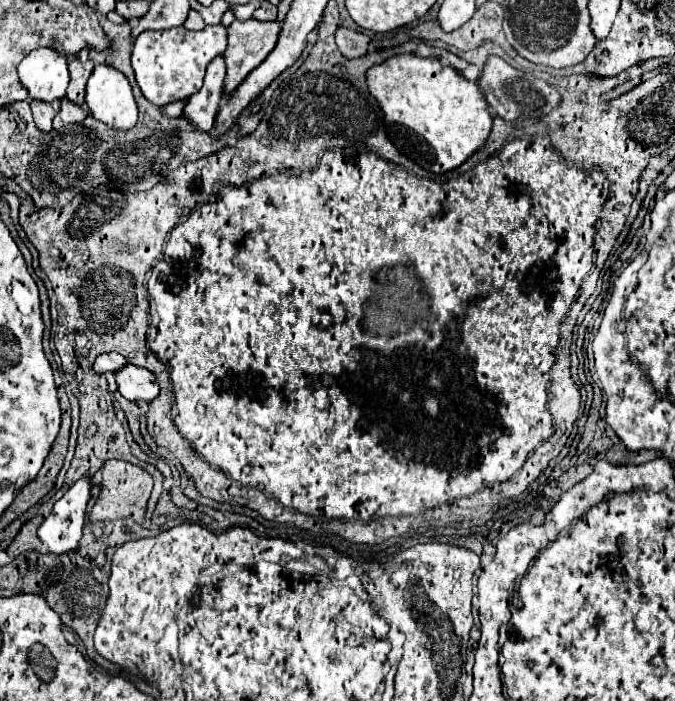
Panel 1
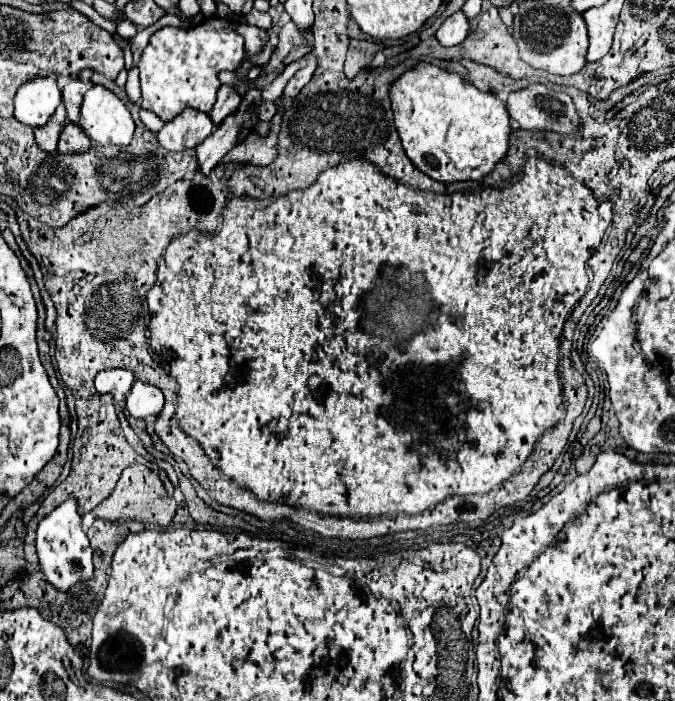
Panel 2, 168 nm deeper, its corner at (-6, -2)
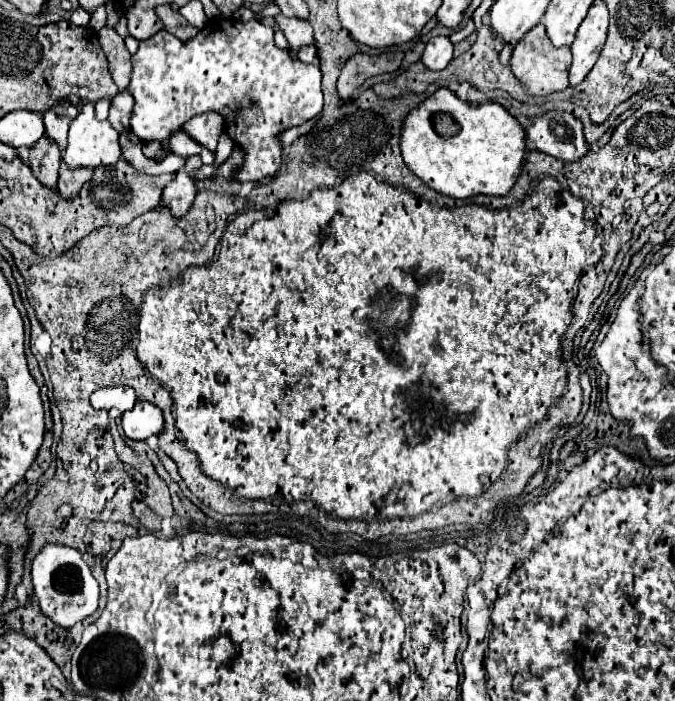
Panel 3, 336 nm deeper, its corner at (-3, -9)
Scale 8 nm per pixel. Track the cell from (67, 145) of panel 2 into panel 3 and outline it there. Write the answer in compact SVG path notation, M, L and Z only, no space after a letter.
M61 162L61 168L59 168L59 182L57 182L57 188L59 188L59 194L63 198L73 198L81 186L91 180L91 174L93 170L85 168L85 170L69 170L69 166L65 166L65 162Z

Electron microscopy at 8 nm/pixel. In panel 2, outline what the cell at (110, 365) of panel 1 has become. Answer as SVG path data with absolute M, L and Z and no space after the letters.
M116 369L116 371L102 371L96 377L96 391L98 393L114 393L120 391L124 395L128 395L130 387L134 383L134 375L130 371L124 369Z

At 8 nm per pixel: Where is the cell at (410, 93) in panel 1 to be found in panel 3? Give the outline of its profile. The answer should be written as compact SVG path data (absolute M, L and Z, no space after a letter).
M439 88L425 102L413 108L405 116L405 126L401 130L401 154L405 164L433 190L447 194L451 198L469 198L475 194L503 196L515 184L521 164L525 160L525 130L501 104L487 102L471 106L459 100L449 88Z

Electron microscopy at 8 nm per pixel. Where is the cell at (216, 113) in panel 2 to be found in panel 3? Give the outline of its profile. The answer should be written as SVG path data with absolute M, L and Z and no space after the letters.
M213 112L193 116L183 126L183 130L187 130L187 134L191 138L195 138L199 144L203 144L209 150L217 148L217 140L219 140L223 128L225 128L225 120L219 114L213 114Z

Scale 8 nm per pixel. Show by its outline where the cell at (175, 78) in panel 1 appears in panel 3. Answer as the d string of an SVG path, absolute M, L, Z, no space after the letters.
M219 20L209 22L195 38L179 40L167 30L159 30L149 40L139 42L137 54L131 56L133 74L129 92L135 98L131 130L141 140L165 140L181 128L189 118L203 112L219 112L233 124L233 130L225 130L235 144L239 144L247 156L243 168L237 172L237 180L243 182L259 182L265 176L277 172L279 156L283 152L277 134L285 128L299 126L311 118L315 118L323 108L321 94L321 70L313 64L303 64L299 60L291 60L289 50L279 50L273 42L273 28L261 24L259 20L239 22L239 20Z

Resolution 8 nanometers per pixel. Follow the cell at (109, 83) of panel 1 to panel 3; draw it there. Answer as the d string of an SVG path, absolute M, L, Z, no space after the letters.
M85 102L79 116L71 122L69 144L63 160L69 168L113 166L121 158L119 132L109 120L95 118L95 104Z

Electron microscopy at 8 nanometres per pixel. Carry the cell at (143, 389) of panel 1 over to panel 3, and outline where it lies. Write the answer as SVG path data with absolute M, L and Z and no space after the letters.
M137 400L133 410L123 414L123 430L125 436L133 440L147 440L153 434L159 434L163 430L161 410L151 402Z

